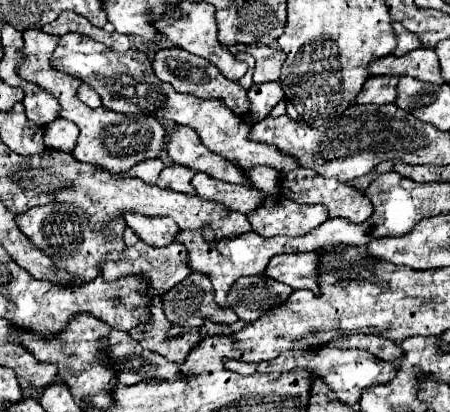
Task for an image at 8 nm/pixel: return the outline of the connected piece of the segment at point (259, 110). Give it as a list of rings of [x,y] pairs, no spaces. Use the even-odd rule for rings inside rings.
[[[279,82],[255,84],[247,92],[247,98],[251,104],[251,114],[247,114],[243,120],[247,120],[247,124],[255,124],[269,116],[269,112],[283,100],[283,88]]]

